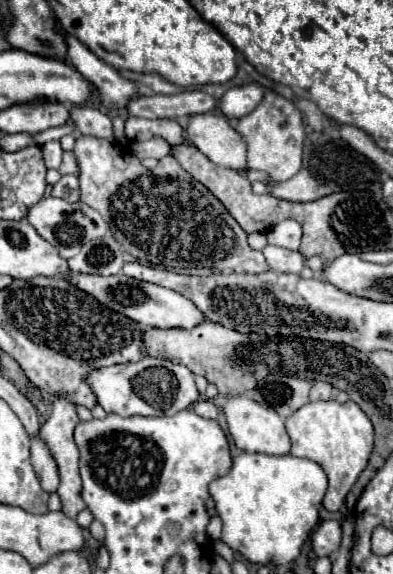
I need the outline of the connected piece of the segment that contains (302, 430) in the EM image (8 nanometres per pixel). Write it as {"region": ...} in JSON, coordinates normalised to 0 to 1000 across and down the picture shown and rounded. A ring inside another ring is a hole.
{"region":[[[832,697],[832,700],[776,704],[730,728],[725,746],[740,763],[740,791],[761,798],[786,798],[827,819],[837,833],[837,850],[822,868],[822,882],[837,892],[858,892],[878,875],[883,857],[898,850],[913,826],[934,812],[939,791],[949,784],[944,732],[893,697],[878,704],[858,697]]]}

